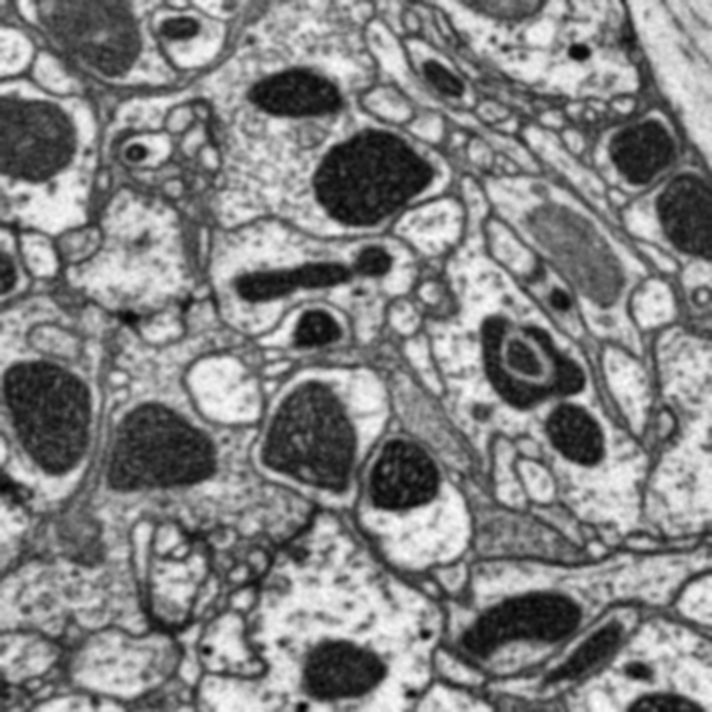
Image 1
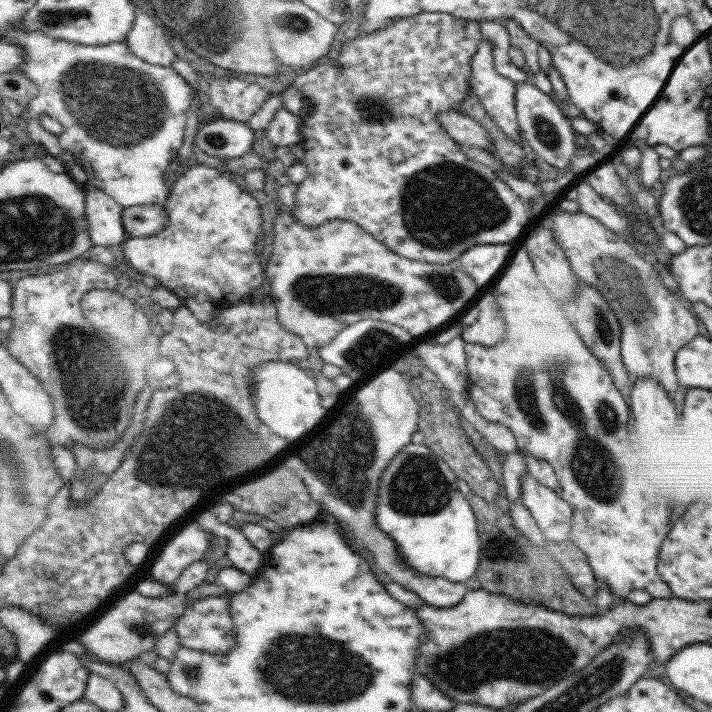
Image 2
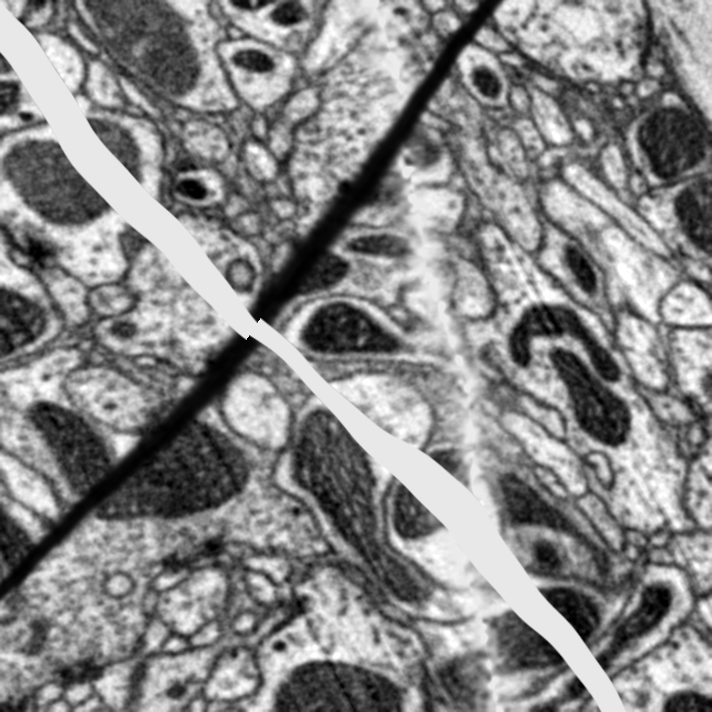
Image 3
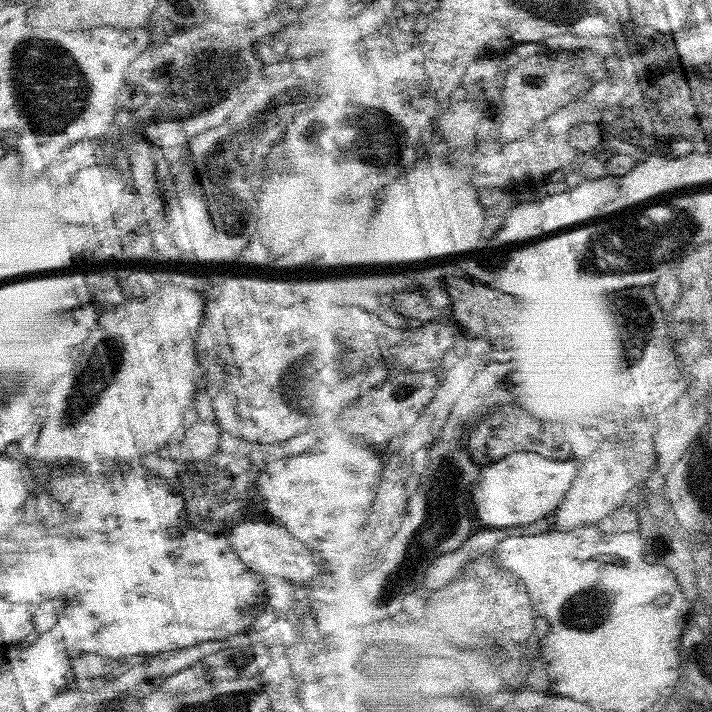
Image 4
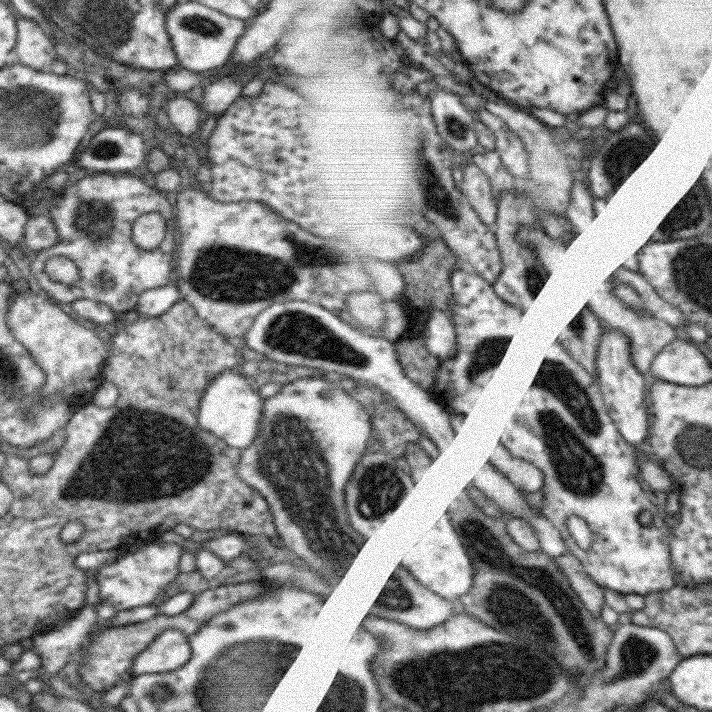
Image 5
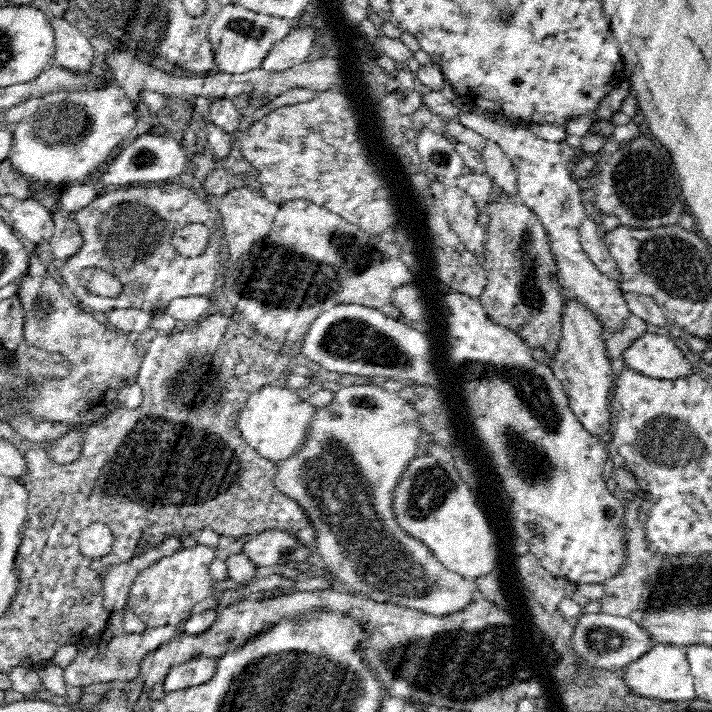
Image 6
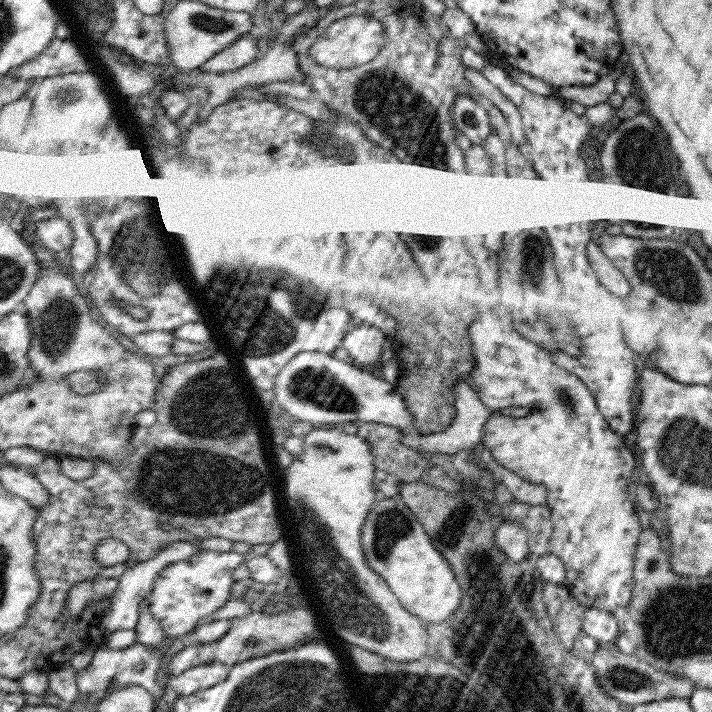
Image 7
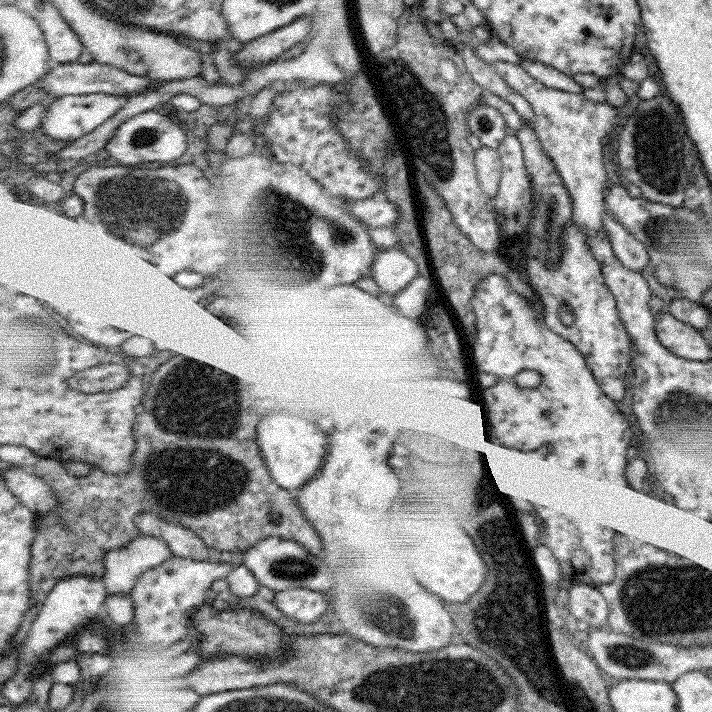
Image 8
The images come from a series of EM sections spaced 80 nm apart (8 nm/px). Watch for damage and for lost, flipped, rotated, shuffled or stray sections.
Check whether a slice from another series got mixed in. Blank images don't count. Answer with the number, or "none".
4

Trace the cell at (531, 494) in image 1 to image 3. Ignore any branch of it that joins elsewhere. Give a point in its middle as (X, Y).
(541, 448)

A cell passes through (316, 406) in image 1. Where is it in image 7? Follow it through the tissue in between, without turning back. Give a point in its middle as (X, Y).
(317, 515)

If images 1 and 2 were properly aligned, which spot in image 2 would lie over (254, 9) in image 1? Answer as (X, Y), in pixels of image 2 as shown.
(360, 16)

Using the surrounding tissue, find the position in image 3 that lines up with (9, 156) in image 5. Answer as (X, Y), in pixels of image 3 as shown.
(62, 221)

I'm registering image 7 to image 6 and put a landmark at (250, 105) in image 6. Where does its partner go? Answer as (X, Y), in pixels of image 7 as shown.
(200, 100)

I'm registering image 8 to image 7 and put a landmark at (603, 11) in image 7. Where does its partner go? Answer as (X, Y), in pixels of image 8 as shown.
(620, 0)

